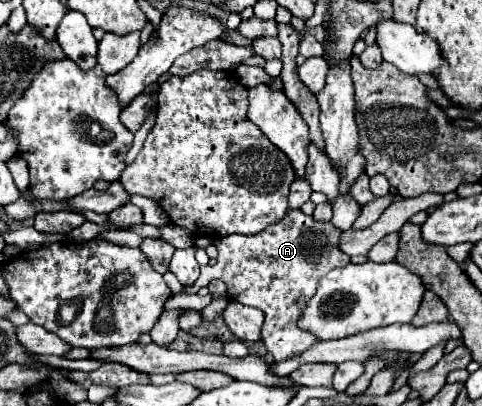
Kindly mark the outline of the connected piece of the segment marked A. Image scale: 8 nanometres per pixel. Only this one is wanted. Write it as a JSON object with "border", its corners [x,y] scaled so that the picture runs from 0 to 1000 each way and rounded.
{"border":[[[600,517],[595,532],[525,581],[467,581],[442,601],[454,616],[450,650],[417,660],[417,680],[400,704],[380,704],[380,719],[409,724],[438,685],[454,685],[471,704],[475,734],[529,754],[550,768],[550,803],[541,833],[571,892],[608,882],[658,837],[616,803],[616,783],[633,744],[654,724],[662,685],[683,665],[720,655],[724,631],[703,616],[707,571],[687,547],[658,547],[624,517]]]}

